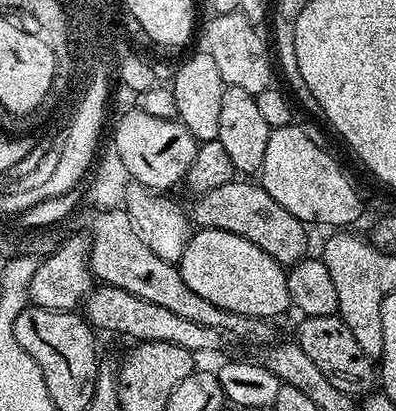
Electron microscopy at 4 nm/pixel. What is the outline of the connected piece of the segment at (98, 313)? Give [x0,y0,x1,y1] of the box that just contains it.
[84,285,224,353]

